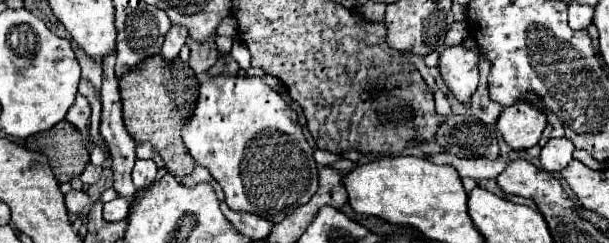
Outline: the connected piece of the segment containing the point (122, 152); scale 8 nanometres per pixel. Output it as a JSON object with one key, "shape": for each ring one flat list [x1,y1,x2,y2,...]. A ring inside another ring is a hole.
{"shape":[[115,52,107,54,103,60,103,86,101,86,101,100,103,100,103,112,101,112,101,138,105,140,109,152,111,152,111,160,113,160,113,172,115,172,115,184,113,188,119,192,119,196,123,198,131,198,137,188,133,186,131,180,131,170,135,164,135,142,131,138,131,134,125,130,123,124,123,116,121,116,121,96,119,96,119,80,115,76]]}

